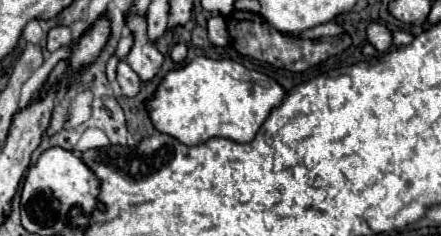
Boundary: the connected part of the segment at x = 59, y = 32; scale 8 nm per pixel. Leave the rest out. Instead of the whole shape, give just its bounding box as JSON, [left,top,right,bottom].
[45,25,73,53]

